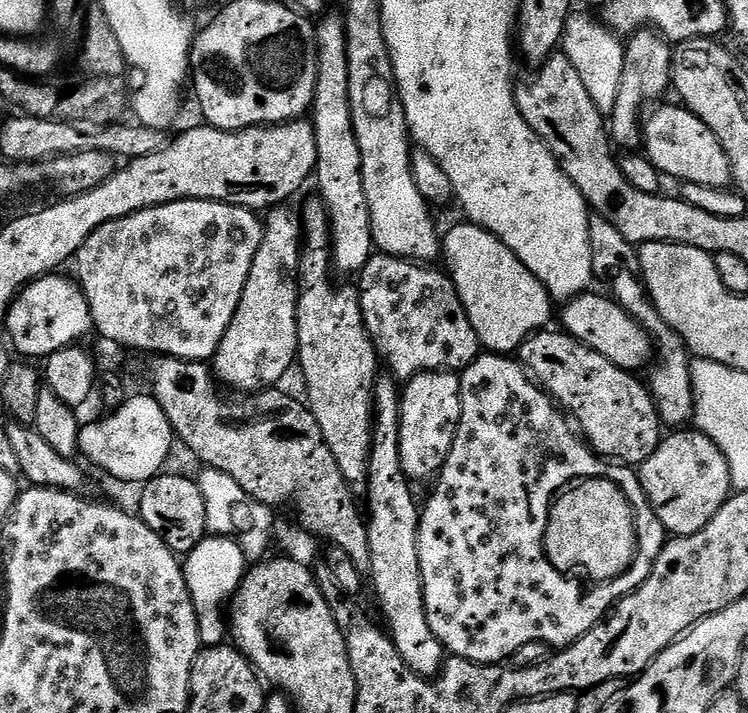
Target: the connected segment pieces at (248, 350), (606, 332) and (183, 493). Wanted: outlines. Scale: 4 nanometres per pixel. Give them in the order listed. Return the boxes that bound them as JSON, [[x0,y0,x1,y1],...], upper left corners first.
[[214,206,302,394],[563,290,653,373],[138,474,208,554]]

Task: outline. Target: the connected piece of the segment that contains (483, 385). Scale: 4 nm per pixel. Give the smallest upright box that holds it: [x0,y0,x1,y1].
[418,351,666,664]

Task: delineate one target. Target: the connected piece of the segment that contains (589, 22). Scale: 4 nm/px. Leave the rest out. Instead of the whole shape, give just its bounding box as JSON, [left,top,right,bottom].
[563,10,625,114]

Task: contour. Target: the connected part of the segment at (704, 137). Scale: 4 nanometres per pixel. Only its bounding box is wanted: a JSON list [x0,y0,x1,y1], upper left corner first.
[642,104,732,188]

